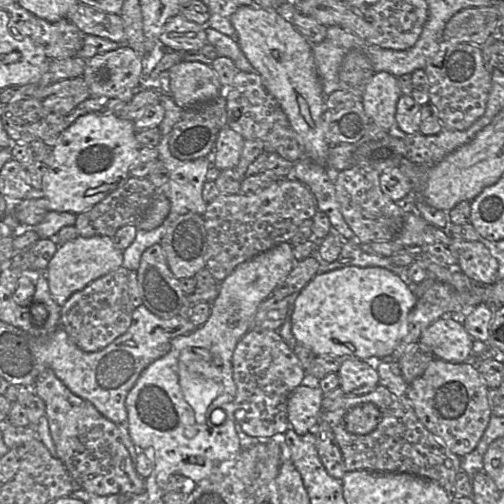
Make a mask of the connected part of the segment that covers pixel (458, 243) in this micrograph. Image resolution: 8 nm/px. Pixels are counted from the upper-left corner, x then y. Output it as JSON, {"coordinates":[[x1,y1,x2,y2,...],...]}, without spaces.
{"coordinates":[[452,235,451,241,457,252,458,266,466,276,484,284,497,281,499,263,482,243,464,240,459,235]]}

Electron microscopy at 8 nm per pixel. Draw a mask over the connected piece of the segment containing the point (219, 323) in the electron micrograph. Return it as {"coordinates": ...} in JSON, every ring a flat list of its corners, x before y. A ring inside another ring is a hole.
{"coordinates":[[283,242,272,249,263,252,241,264,239,264,233,272,227,276,220,284,220,292,217,298,212,302,212,311,208,321,196,331,188,334,181,335,174,338,171,342,169,352,163,357,152,362,139,376,134,386,130,389,125,399,125,406,127,410,127,427,129,435,137,448,145,452,145,454,152,458,154,463,154,470,156,474,156,482,161,491,165,488,168,480,173,474,181,474,187,478,192,479,194,482,199,482,206,479,211,474,213,468,220,462,229,460,236,456,241,450,240,436,237,431,237,422,235,421,235,405,234,399,237,394,237,387,233,378,233,354,234,350,241,340,241,338,251,329,251,322,254,319,255,313,258,311,259,306,272,295,277,286,282,284,294,265,296,260,293,254,293,246,288,242],[221,408,227,414,227,418,223,424,213,425,210,421,212,412]]}

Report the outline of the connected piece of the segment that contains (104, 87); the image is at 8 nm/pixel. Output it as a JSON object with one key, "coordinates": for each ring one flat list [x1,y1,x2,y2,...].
{"coordinates":[[128,45,86,60,83,74,91,97,133,97,141,88,142,59]]}

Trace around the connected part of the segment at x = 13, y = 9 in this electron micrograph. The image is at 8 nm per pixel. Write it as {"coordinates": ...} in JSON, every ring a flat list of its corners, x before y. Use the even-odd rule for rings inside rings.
{"coordinates":[[16,1,15,4,8,6,6,10,10,16,9,31,11,36,16,40,23,40,29,37,37,46,40,46,50,60,77,57,78,52,83,46,84,34,68,17,57,22,48,22,39,18,21,7],[16,25,19,29,15,30]]}

